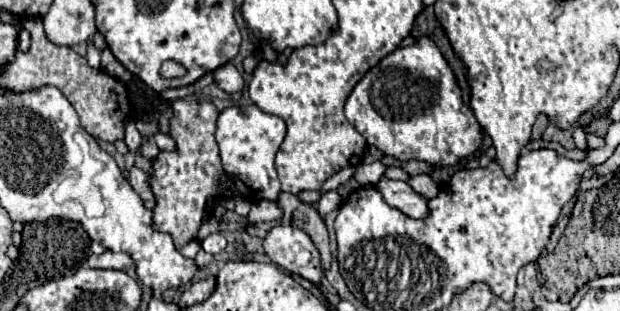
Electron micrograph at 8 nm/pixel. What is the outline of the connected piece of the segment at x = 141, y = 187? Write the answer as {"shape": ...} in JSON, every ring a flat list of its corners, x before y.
{"shape":[[132,168,130,176,128,176,128,182,140,194,140,198,142,198,146,208,154,208,156,206,156,200,154,200,152,188,150,188,150,174,148,172,144,172,140,168]]}

